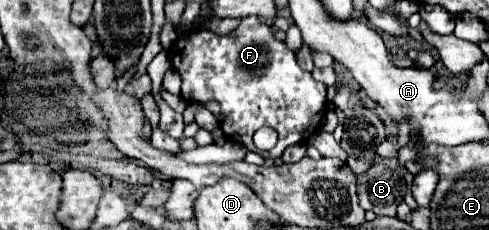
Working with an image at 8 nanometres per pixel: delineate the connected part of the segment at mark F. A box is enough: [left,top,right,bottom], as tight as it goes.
[167,16,327,158]

